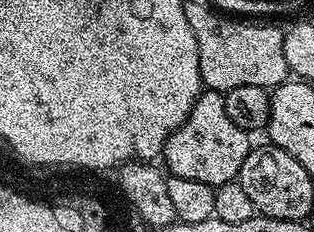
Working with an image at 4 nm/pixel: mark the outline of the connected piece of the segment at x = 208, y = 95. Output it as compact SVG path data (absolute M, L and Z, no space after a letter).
M203 89L184 124L180 124L180 128L168 136L160 158L166 161L165 169L173 177L200 180L200 184L215 187L237 179L252 149L250 138L248 131L237 127L228 116L223 95L217 90Z

